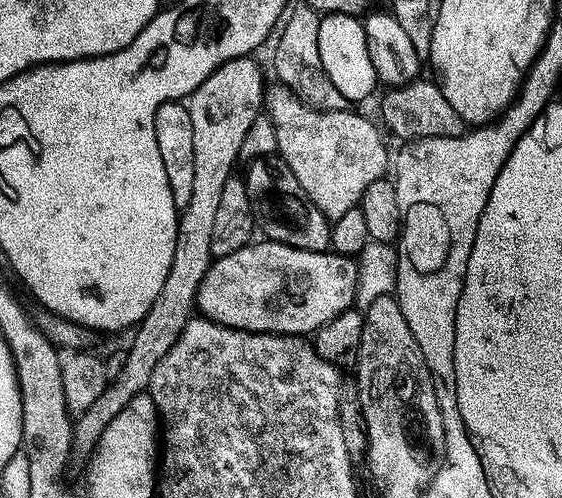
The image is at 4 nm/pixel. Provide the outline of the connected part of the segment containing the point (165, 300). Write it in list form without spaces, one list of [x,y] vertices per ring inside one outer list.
[[[247,57],[225,63],[188,100],[194,142],[194,180],[190,203],[181,212],[178,221],[176,257],[172,257],[172,269],[168,273],[168,281],[164,281],[164,289],[160,289],[160,297],[156,297],[149,313],[133,332],[134,340],[130,343],[130,352],[124,355],[122,374],[109,382],[100,399],[87,412],[73,420],[75,456],[93,456],[108,425],[112,425],[112,421],[116,421],[127,405],[136,401],[136,397],[149,392],[160,361],[172,353],[176,341],[180,341],[184,329],[195,318],[198,290],[210,272],[211,263],[215,262],[212,232],[216,230],[216,209],[220,209],[220,197],[231,182],[234,166],[242,159],[242,146],[244,141],[248,141],[248,132],[264,111],[268,83],[262,80],[262,71],[254,61]]]

